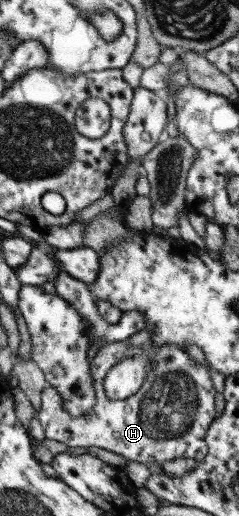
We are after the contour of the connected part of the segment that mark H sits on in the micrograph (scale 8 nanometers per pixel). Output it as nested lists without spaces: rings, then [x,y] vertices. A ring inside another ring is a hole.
[[[122,340],[104,344],[96,350],[94,357],[89,360],[95,404],[86,415],[71,417],[63,408],[60,394],[52,386],[44,387],[37,416],[45,439],[64,443],[68,448],[106,449],[124,457],[126,461],[136,461],[142,465],[158,463],[162,466],[165,461],[177,457],[197,461],[202,459],[207,452],[204,436],[215,418],[216,391],[212,388],[206,368],[178,346],[167,345],[155,351],[155,366],[149,369],[142,385],[130,397],[111,400],[105,396],[103,379],[106,372],[124,357],[131,357],[145,349],[146,345],[127,348],[127,343]]]

